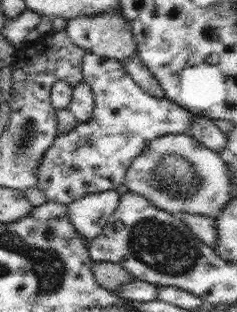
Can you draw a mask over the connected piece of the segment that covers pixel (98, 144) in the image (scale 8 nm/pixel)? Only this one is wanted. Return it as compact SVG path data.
M86 51L82 60L84 81L91 87L94 98L92 118L77 123L72 131L59 134L48 148L40 168L37 171L36 186L45 194L49 202L71 204L86 194L116 190L124 184L127 170L134 158L153 140L168 134L183 134L188 132L193 114L186 108L175 104L166 96L157 98L143 90L133 77L125 70L123 63L114 58L97 56Z

